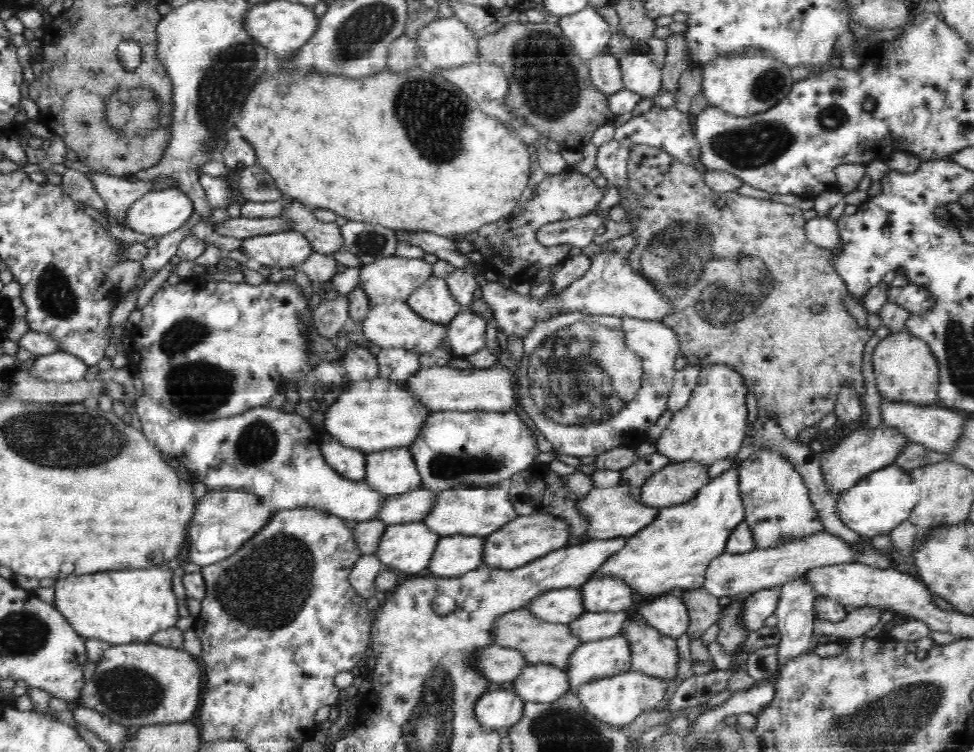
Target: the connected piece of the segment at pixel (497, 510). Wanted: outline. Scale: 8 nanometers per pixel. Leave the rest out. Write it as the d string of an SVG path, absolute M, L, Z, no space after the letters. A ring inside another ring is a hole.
M510 480L499 482L498 485L471 487L464 485L440 491L435 498L434 509L421 521L440 537L454 534L487 537L518 516L509 497L509 490Z

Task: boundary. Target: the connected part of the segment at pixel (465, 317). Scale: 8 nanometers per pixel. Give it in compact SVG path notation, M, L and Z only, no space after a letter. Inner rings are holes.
M468 310L460 312L451 320L447 336L448 348L462 364L463 359L486 347L486 324L488 320Z

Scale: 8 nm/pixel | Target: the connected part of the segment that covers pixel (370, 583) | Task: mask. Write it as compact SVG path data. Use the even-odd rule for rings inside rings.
M362 555L348 575L351 587L364 599L374 596L375 578L384 570L378 557L374 555Z

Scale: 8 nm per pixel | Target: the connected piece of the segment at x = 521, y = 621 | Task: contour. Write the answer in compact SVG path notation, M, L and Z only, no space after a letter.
M525 608L503 614L494 626L495 645L520 651L529 665L539 663L566 670L571 665L571 656L582 646L583 640L576 638L569 624L544 622L534 618Z

